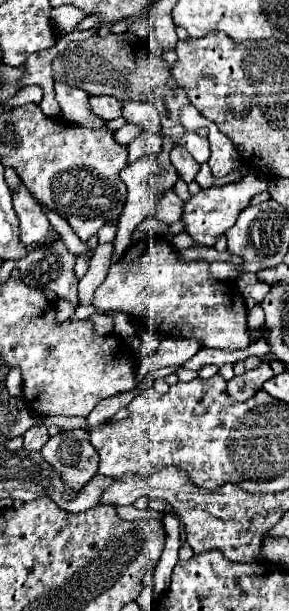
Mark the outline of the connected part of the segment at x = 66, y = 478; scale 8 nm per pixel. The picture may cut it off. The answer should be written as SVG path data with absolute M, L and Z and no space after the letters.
M73 429L73 431L59 431L57 435L53 435L45 447L41 449L43 459L55 469L55 473L61 477L61 481L69 487L69 489L81 489L83 485L87 485L95 475L97 475L97 467L99 467L99 455L95 451L95 447L89 443L87 431L85 429Z

